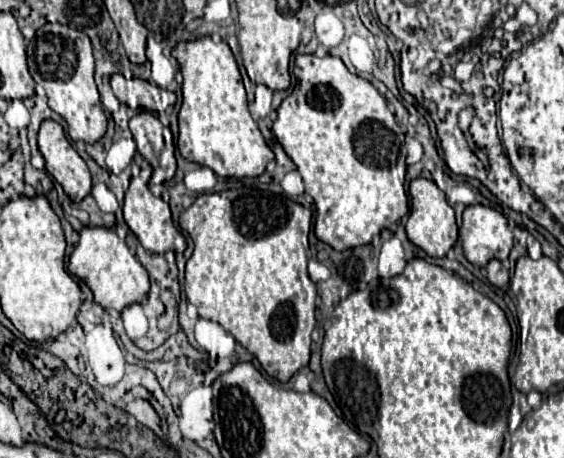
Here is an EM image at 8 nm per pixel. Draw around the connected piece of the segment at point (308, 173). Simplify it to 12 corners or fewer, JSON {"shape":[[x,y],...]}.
{"shape":[[297,55],[273,133],[315,235],[369,245],[409,213],[405,135],[339,57]]}

